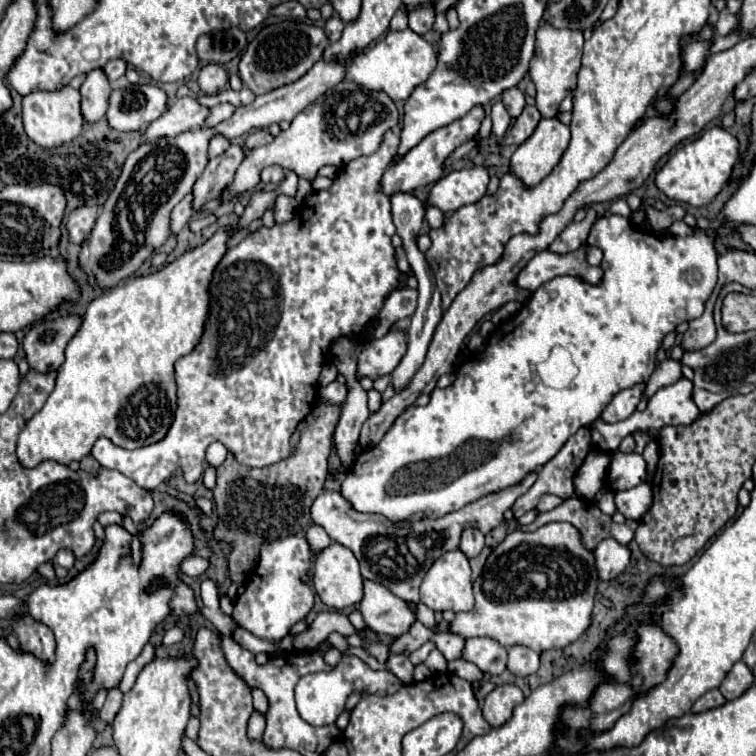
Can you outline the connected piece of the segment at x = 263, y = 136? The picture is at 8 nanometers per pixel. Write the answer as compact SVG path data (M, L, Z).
M260 129L260 131L254 131L248 135L248 139L244 141L244 149L250 151L250 149L256 149L256 147L262 147L262 145L268 145L272 143L272 135L266 131L266 129Z

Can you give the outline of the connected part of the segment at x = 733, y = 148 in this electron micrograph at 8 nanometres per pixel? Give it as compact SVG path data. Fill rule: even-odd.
M712 127L700 133L694 141L680 147L668 159L668 163L656 175L656 185L660 191L664 191L674 201L696 205L696 207L708 205L730 181L738 159L740 159L738 139L722 127Z

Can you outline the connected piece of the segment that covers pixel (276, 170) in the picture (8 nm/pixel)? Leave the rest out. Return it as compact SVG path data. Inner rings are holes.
M268 165L268 167L264 167L262 171L260 171L260 179L262 179L262 183L280 183L282 179L284 179L284 175L286 175L286 171L280 167L280 165Z

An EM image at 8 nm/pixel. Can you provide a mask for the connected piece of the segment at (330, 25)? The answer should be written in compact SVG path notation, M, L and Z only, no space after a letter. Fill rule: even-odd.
M330 17L326 21L326 27L324 27L324 31L326 31L326 35L328 35L330 41L338 41L340 35L342 35L342 29L344 29L344 23L338 17Z

